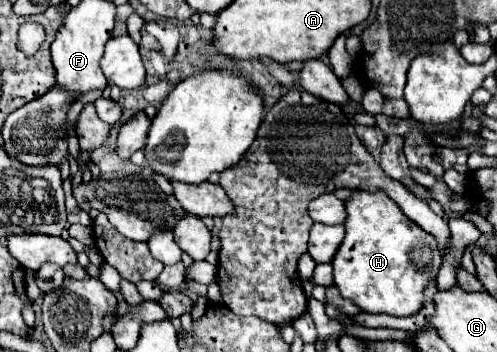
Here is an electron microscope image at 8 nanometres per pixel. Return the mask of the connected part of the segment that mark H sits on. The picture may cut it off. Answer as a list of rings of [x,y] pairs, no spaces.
[[[353,191],[353,197],[345,201],[345,209],[345,239],[343,245],[337,249],[331,265],[333,281],[341,295],[353,299],[357,307],[365,311],[353,317],[353,321],[365,327],[395,327],[405,331],[413,331],[423,325],[429,327],[429,319],[435,312],[435,277],[441,267],[441,251],[437,249],[437,241],[433,241],[433,235],[417,229],[417,225],[413,225],[409,217],[401,213],[397,203],[385,197],[385,193]]]

